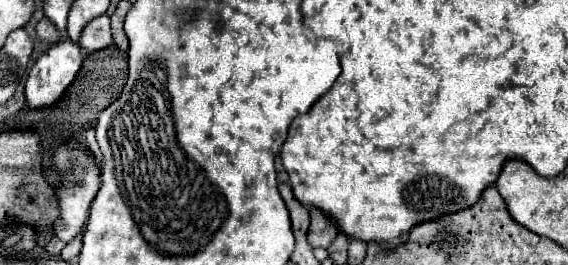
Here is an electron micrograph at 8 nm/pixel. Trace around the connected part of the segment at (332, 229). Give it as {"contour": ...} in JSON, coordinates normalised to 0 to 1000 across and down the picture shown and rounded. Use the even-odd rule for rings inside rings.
{"contour":[[[546,785],[546,815],[549,815],[546,868],[542,868],[546,921],[553,936],[556,928],[577,936],[588,913],[588,898],[595,891],[595,845],[588,830],[581,830],[581,815],[570,815],[570,800],[560,785]]]}

